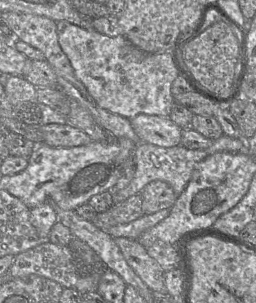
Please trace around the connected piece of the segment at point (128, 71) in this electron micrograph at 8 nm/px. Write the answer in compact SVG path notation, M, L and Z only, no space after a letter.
M66 20L56 22L56 28L59 45L68 57L75 76L101 108L127 119L132 119L139 114L169 117L174 103L171 85L178 76L169 51L145 52L134 46L122 35L109 37L95 29L87 30Z

